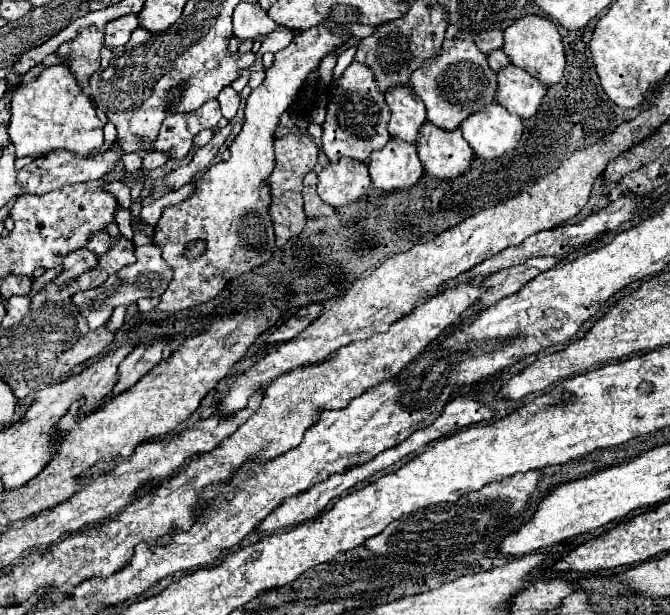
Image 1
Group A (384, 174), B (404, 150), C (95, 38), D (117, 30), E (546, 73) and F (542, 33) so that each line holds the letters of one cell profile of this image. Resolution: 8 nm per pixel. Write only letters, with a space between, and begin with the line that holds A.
A B
C
D
E F

